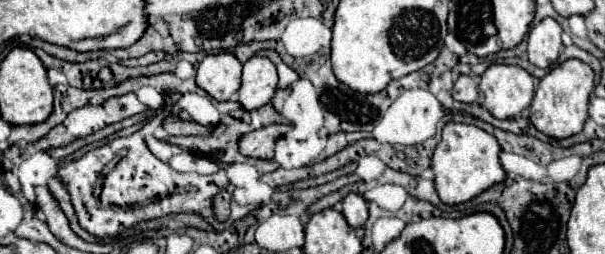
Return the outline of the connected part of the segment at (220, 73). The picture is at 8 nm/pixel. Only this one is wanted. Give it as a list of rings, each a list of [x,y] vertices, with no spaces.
[[[229,51],[207,55],[197,67],[197,85],[215,101],[229,101],[241,87],[241,67]]]

